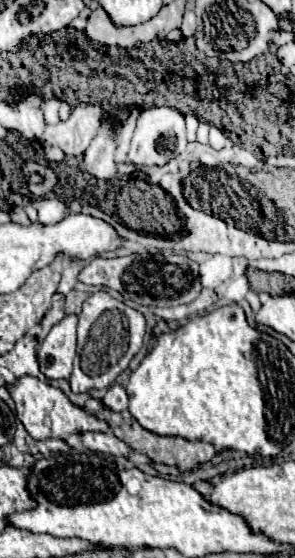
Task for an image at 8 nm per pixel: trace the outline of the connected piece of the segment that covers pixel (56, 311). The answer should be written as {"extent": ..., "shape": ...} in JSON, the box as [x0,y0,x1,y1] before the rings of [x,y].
{"extent":[36,292,66,346],"shape":[[[56,292],[56,294],[52,296],[52,308],[46,312],[46,316],[44,316],[42,322],[40,322],[42,332],[40,332],[36,338],[38,346],[46,337],[46,332],[50,332],[50,328],[52,328],[54,324],[58,324],[58,322],[64,318],[64,302],[66,302],[64,294],[58,294],[58,292]]]}

